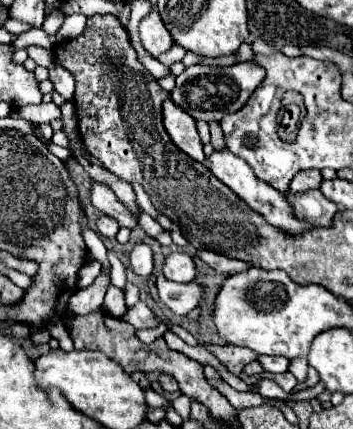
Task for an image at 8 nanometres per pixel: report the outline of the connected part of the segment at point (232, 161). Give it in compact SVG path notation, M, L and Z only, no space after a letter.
M221 149L221 151L213 151L207 159L207 167L211 169L211 173L223 181L231 191L235 191L253 211L257 211L259 215L263 215L271 225L287 231L287 233L303 233L307 229L311 229L313 225L307 223L307 221L299 221L295 215L293 215L293 209L291 205L287 205L287 199L283 193L271 189L271 185L263 185L263 181L259 181L255 177L255 173L251 173L251 167L247 165L247 161L243 161L241 157L233 155L229 149Z

